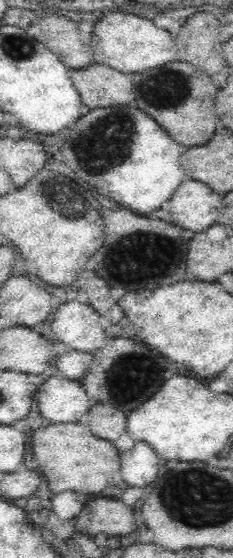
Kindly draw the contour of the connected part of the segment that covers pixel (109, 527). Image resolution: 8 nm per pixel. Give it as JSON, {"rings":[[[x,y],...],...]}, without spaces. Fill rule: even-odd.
{"rings":[[[101,497],[87,502],[75,518],[77,534],[96,536],[104,532],[108,536],[129,534],[135,530],[137,507],[123,504],[121,499]]]}

